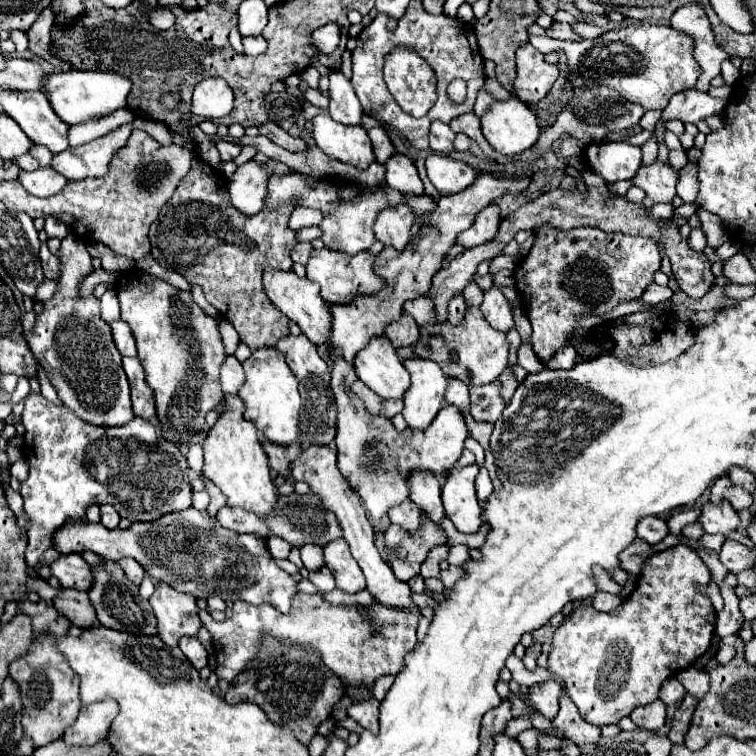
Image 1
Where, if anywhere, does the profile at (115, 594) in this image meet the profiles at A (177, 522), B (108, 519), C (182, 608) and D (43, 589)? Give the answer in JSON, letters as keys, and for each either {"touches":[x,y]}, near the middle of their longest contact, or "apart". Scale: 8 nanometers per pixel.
{"A":{"touches":[109,559]},"B":"apart","C":{"touches":[155,615]},"D":"apart"}

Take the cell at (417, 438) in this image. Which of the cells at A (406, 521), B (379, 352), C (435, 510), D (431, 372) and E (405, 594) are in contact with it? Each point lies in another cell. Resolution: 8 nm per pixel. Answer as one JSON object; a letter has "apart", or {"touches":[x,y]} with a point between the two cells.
{"A":{"touches":[397,506]},"B":{"touches":[355,371]},"C":{"touches":[414,473]},"D":{"touches":[430,423]},"E":{"touches":[347,480]}}

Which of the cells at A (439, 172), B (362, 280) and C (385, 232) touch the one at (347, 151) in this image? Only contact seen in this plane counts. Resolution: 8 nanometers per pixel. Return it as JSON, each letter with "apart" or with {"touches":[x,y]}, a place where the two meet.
{"A":"apart","B":"apart","C":"apart"}

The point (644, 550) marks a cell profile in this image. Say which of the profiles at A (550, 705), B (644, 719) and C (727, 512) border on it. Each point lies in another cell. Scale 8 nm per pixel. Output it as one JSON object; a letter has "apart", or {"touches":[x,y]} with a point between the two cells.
{"A":"apart","B":"apart","C":"apart"}

